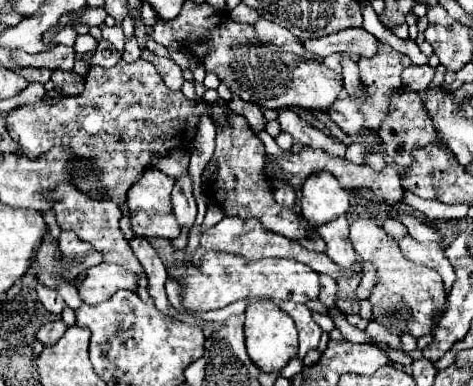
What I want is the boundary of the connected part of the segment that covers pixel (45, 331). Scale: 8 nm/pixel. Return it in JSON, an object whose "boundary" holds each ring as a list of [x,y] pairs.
{"boundary":[[[56,319],[56,321],[52,321],[52,323],[42,325],[42,327],[38,329],[36,337],[44,343],[44,347],[48,347],[50,343],[56,343],[56,341],[64,335],[64,331],[66,331],[66,329],[68,329],[68,327],[66,327],[66,323],[64,323],[62,319]]]}

